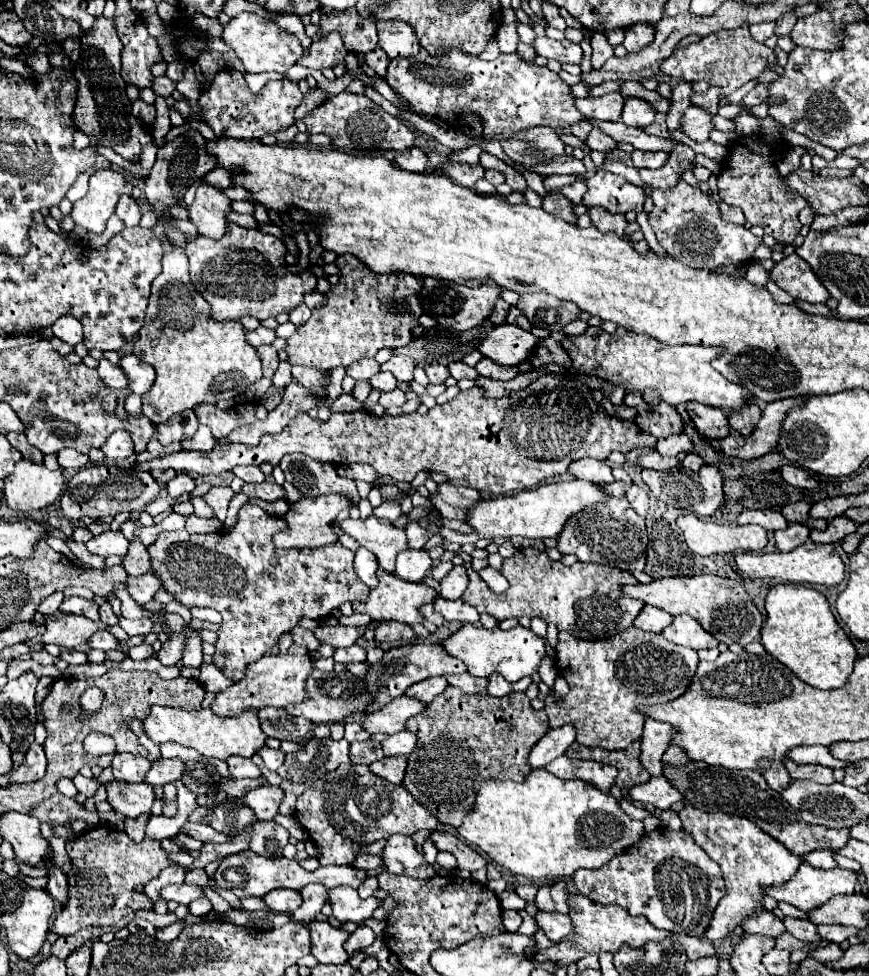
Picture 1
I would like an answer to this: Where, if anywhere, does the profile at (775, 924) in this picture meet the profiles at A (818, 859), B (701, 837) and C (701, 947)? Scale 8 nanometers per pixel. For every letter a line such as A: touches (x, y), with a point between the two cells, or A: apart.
A: apart
B: touches (751, 916)
C: apart

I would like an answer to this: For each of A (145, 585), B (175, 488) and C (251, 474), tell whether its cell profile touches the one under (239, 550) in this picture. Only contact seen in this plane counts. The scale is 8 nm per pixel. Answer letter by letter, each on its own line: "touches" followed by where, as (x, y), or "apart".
A: touches (158, 578)
B: apart
C: apart

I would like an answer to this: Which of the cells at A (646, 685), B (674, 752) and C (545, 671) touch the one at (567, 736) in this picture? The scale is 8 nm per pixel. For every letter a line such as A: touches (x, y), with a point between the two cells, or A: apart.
A: touches (567, 723)
B: apart
C: apart

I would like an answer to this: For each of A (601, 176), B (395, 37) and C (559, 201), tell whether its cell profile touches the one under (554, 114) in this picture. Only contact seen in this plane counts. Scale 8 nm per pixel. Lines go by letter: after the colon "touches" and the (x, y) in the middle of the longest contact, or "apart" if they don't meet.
A: apart
B: touches (407, 56)
C: apart

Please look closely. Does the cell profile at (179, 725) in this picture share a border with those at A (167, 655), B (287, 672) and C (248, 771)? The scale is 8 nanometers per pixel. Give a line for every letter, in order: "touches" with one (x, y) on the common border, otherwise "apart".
A: apart
B: touches (231, 716)
C: touches (237, 755)

